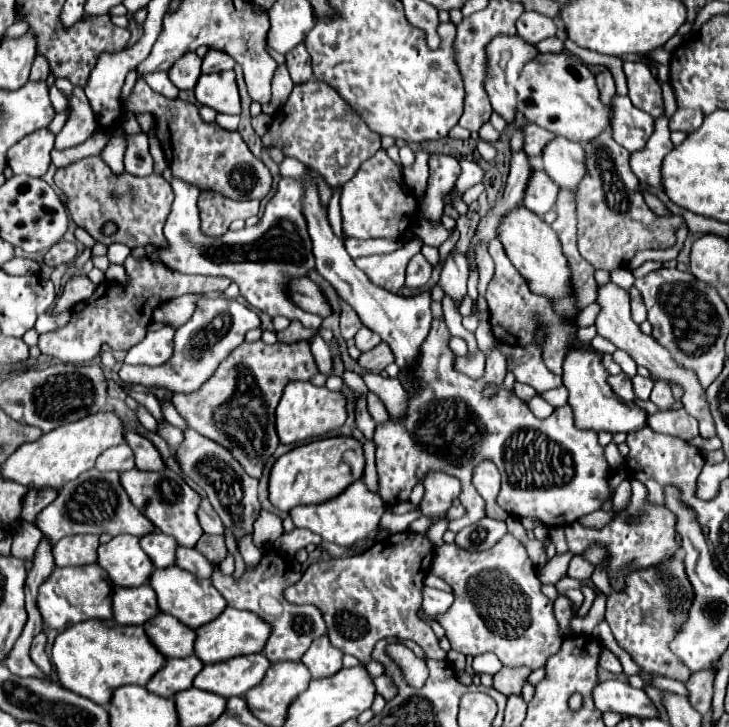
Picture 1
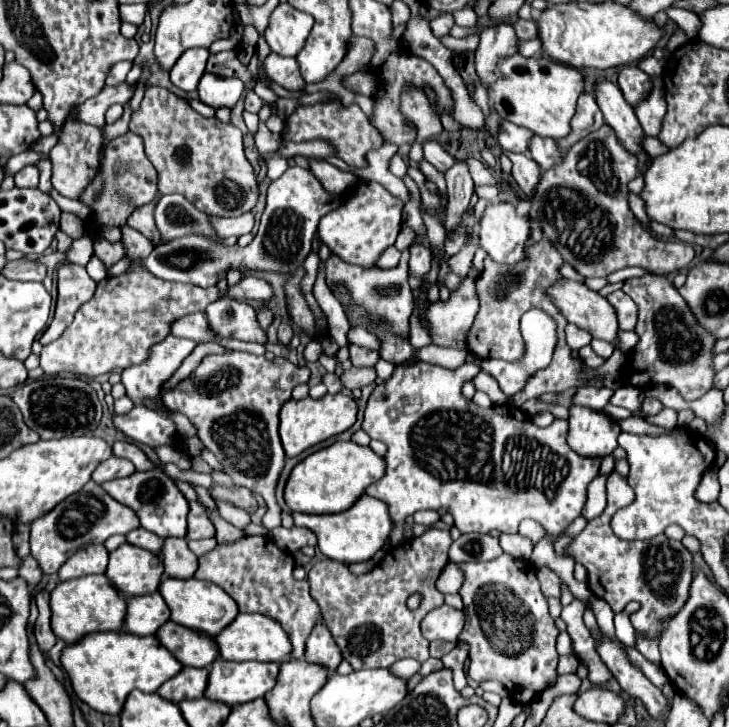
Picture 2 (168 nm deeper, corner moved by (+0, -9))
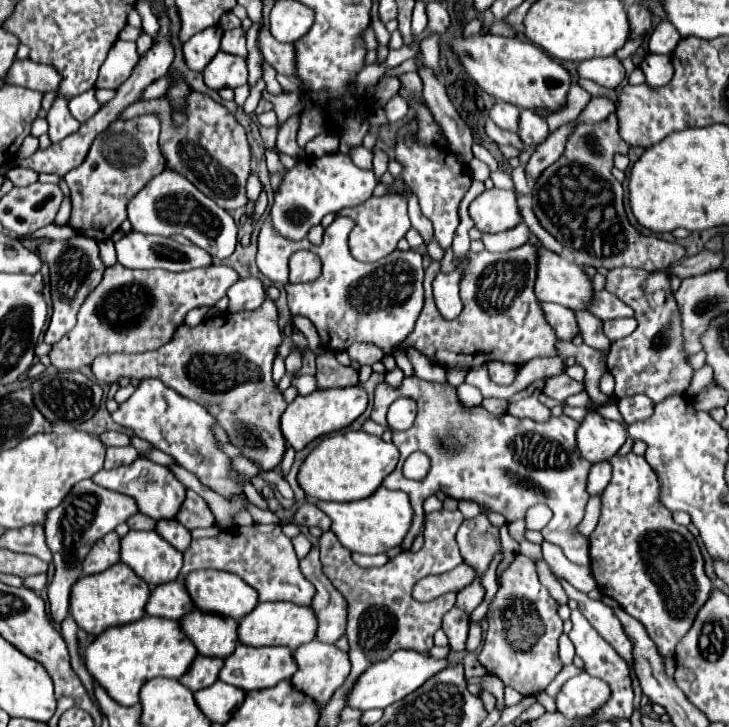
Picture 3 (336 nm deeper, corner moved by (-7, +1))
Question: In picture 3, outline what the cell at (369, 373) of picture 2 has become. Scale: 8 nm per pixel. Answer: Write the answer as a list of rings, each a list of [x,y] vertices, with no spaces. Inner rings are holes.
[[[324,352],[316,358],[318,388],[346,388],[358,384],[358,370],[342,366],[332,352]]]

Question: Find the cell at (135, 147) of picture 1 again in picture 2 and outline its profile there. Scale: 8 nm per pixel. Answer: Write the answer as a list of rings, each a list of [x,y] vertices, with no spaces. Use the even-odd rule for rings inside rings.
[[[127,132],[119,138],[109,140],[103,150],[103,158],[99,160],[97,178],[83,190],[79,202],[89,206],[91,216],[85,222],[89,234],[99,234],[101,226],[125,226],[127,218],[139,206],[153,202],[157,194],[157,172],[149,158],[143,152],[143,142],[137,134]]]

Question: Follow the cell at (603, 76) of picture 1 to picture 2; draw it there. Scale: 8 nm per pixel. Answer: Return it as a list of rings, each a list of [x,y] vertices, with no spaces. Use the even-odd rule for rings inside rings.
[[[581,94],[579,102],[577,102],[577,112],[575,112],[573,122],[571,122],[569,138],[555,140],[555,142],[565,152],[569,146],[573,146],[583,136],[587,136],[589,132],[595,132],[599,126],[603,126],[603,114],[601,114],[599,106],[595,104],[595,96],[593,94]]]

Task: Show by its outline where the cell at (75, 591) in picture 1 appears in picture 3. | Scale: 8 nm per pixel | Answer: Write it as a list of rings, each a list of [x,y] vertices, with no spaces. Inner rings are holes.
[[[118,562],[108,570],[92,576],[82,576],[78,584],[72,586],[70,594],[70,614],[74,622],[90,636],[98,636],[108,626],[120,626],[128,622],[136,622],[144,616],[144,604],[150,596],[150,588],[144,580],[140,580],[132,568]]]

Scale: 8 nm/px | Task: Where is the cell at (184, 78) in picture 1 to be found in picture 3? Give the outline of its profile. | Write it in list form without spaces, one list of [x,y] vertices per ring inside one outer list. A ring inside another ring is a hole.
[[[220,26],[206,28],[204,32],[190,38],[182,48],[186,66],[194,72],[202,72],[208,66],[208,62],[216,56],[216,52],[220,50],[220,38],[222,38]]]

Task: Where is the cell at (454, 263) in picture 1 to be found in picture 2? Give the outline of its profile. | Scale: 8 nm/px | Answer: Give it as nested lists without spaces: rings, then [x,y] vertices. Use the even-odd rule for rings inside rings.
[[[457,160],[445,172],[445,180],[447,180],[447,194],[449,194],[449,212],[447,212],[447,220],[445,220],[445,230],[453,230],[453,226],[459,224],[461,214],[469,206],[475,184],[469,176],[467,164],[461,160]]]

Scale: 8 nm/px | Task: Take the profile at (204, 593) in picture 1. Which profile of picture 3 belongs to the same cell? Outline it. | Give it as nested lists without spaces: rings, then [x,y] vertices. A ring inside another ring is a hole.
[[[196,570],[184,578],[184,586],[202,612],[240,620],[258,604],[256,590],[246,586],[236,574],[222,570]]]

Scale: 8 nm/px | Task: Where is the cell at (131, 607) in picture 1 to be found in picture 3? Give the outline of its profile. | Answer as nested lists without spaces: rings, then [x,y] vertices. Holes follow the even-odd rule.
[[[180,580],[166,582],[152,588],[146,604],[146,614],[170,618],[170,620],[178,620],[190,610],[194,610],[194,604]]]

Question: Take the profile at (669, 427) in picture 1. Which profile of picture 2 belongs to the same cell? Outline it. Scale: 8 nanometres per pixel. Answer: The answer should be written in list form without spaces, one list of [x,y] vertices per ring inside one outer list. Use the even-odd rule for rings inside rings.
[[[625,418],[625,420],[619,420],[617,422],[619,424],[619,428],[623,430],[623,432],[637,432],[637,434],[659,434],[659,432],[665,432],[663,428],[659,428],[659,426],[653,426],[653,424],[649,424],[647,420],[641,420],[641,418]]]

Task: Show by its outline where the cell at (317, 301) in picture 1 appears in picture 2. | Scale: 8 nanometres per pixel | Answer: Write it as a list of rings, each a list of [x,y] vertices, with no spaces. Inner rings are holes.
[[[129,226],[121,228],[121,232],[123,232],[126,254],[133,262],[131,272],[119,278],[109,276],[101,280],[97,284],[95,296],[77,310],[73,324],[63,332],[63,336],[43,346],[41,368],[45,374],[75,372],[75,374],[83,374],[89,378],[97,378],[113,370],[125,370],[149,358],[151,346],[165,340],[175,320],[187,314],[193,314],[193,312],[203,312],[207,304],[223,296],[239,298],[239,300],[243,298],[245,300],[269,300],[273,296],[273,290],[267,284],[267,296],[257,298],[259,278],[255,276],[243,276],[235,286],[229,286],[227,292],[221,292],[217,286],[209,286],[209,288],[193,286],[201,280],[191,280],[189,284],[159,280],[141,266],[141,260],[154,248],[152,243],[141,232]]]

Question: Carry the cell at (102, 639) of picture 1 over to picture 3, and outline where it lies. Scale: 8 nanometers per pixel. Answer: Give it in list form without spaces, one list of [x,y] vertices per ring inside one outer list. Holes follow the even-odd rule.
[[[144,616],[124,626],[110,626],[84,650],[84,662],[92,678],[122,706],[134,706],[144,682],[152,678],[180,678],[196,658],[194,644],[184,636],[178,622]]]

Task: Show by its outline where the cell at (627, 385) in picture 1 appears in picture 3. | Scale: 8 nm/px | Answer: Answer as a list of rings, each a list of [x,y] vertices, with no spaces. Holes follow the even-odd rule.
[[[568,374],[552,376],[546,380],[546,386],[544,386],[544,394],[548,394],[550,398],[554,398],[558,402],[564,402],[568,396],[578,394],[582,390],[584,390],[584,382],[572,380]]]

